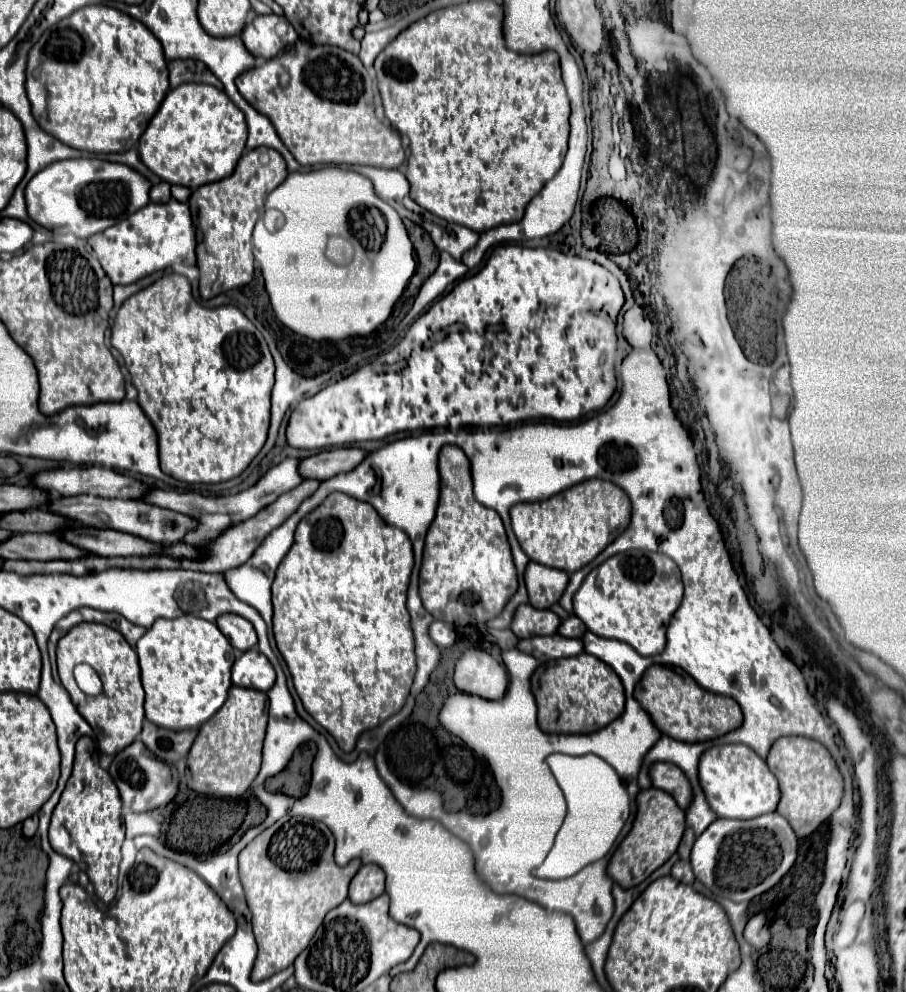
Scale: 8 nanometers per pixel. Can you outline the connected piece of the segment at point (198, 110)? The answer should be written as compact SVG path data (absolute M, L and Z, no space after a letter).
M183 83L171 89L139 139L141 161L171 185L197 189L233 173L247 141L245 115L217 87Z

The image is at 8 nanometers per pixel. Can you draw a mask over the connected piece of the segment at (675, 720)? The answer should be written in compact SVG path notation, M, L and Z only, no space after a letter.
M651 665L635 687L635 699L645 707L645 711L649 711L653 723L661 733L679 741L711 741L735 731L743 723L743 713L735 699L705 691L683 669L673 671L671 667Z

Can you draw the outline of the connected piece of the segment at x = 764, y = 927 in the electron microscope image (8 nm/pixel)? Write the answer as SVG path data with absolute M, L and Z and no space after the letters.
M759 911L757 915L753 915L745 927L745 939L755 947L761 949L765 945L769 945L771 941L771 933L769 933L769 923L767 923L767 913Z

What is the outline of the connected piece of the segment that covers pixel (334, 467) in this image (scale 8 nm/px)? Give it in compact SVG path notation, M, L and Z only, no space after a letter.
M337 447L329 451L321 451L319 455L311 455L301 461L299 471L305 479L331 479L337 473L345 473L355 469L367 457L365 449L359 447Z

